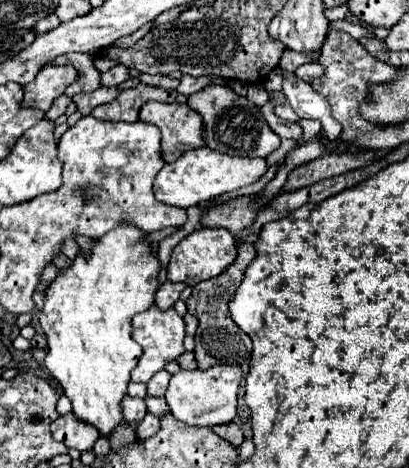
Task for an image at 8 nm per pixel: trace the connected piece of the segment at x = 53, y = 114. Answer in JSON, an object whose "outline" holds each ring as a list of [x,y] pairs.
{"outline":[[[62,95],[60,99],[56,99],[56,103],[52,103],[52,107],[46,111],[46,117],[48,117],[48,119],[58,119],[58,117],[66,111],[66,107],[70,105],[70,101],[72,101],[72,99],[70,99],[68,95]]]}

